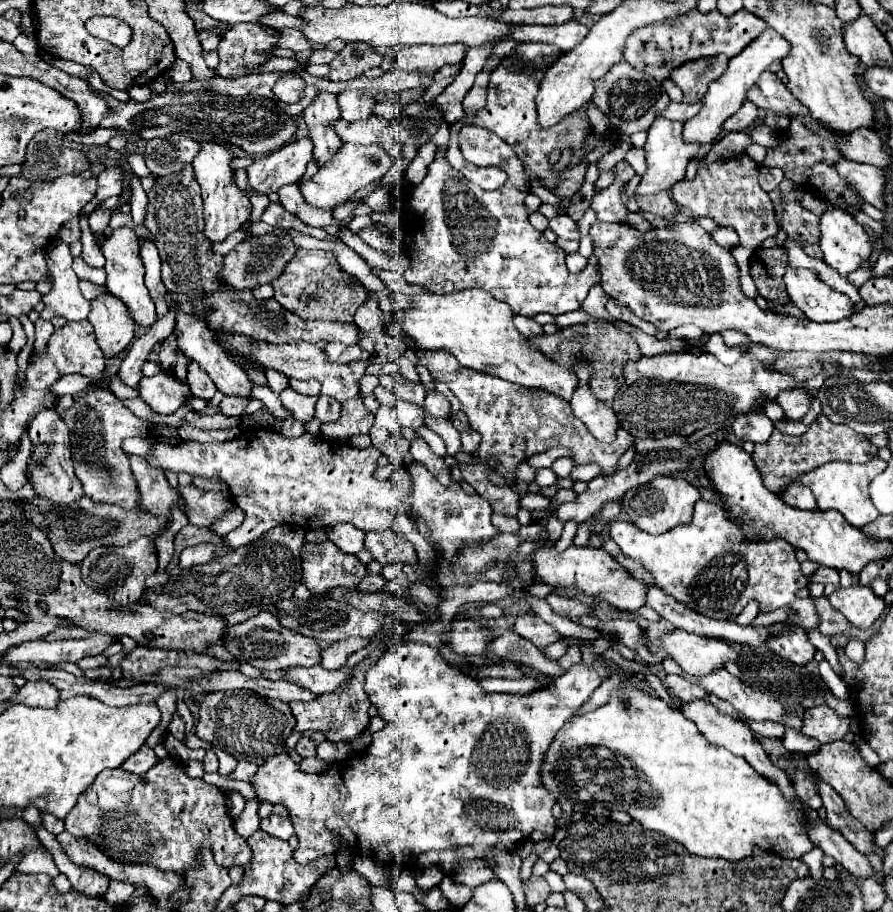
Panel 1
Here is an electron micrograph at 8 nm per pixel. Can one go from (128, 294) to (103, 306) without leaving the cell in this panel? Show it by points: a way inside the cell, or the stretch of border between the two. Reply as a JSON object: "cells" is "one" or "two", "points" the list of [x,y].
{"cells":"two","points":[[107,292],[110,292],[124,303],[128,308],[128,315],[131,315],[132,321],[134,321],[137,328]]}

